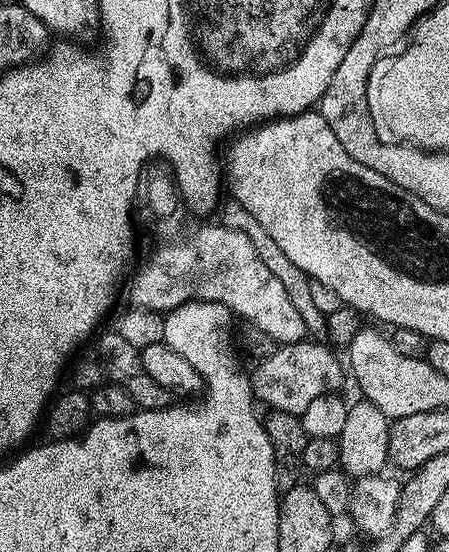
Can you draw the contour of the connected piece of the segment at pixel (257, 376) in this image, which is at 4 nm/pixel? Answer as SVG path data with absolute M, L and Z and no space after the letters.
M304 339L291 344L280 344L262 358L255 373L250 374L251 392L256 402L267 404L268 410L301 415L305 407L318 397L324 396L328 390L335 391L345 377L345 369L339 366L339 361L330 353L332 350L326 344L314 339Z

